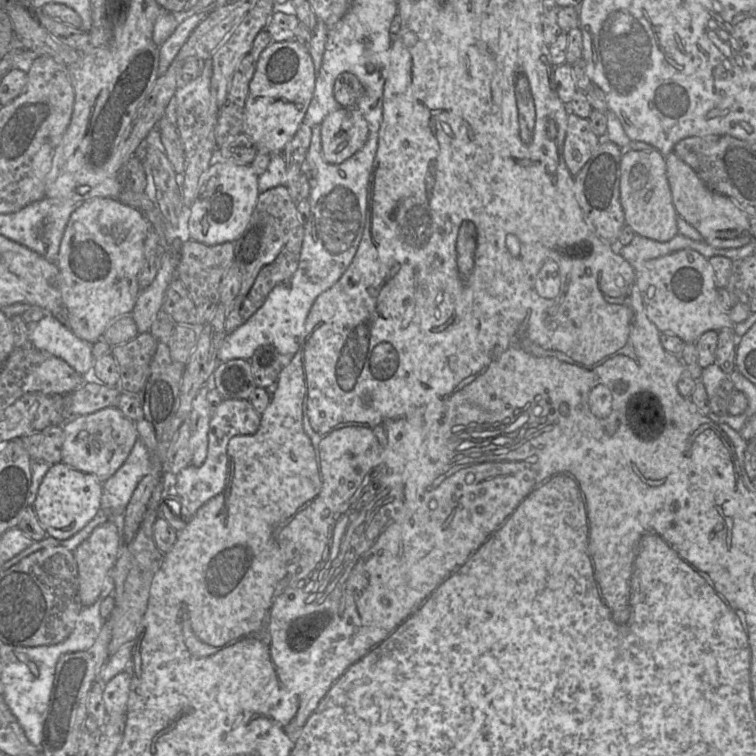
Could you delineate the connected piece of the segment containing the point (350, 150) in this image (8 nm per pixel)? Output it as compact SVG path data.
M340 108L320 124L324 159L341 164L358 152L368 139L368 123L358 108Z

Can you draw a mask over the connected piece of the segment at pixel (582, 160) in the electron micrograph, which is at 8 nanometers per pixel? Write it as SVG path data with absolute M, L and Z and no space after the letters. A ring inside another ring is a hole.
M569 113L563 155L573 177L590 159L600 142L601 139L592 131L588 119Z

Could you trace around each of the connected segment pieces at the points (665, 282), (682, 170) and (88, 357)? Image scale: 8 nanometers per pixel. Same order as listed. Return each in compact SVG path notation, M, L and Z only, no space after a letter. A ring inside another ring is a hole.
M682 249L643 262L636 271L636 284L648 320L660 333L671 333L684 343L696 343L707 331L734 328L728 311L719 305L718 287L709 259L692 249Z
M674 153L665 156L666 176L675 210L702 236L704 242L717 249L736 249L753 240L746 213L725 195L710 190L695 171Z
M51 314L27 324L29 339L36 349L68 363L77 373L89 378L94 365L92 346L76 337Z

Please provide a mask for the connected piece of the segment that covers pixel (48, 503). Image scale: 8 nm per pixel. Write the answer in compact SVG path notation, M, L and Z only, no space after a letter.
M59 462L51 465L45 474L31 507L47 536L58 540L67 540L98 514L101 509L101 500L102 483L94 475Z

